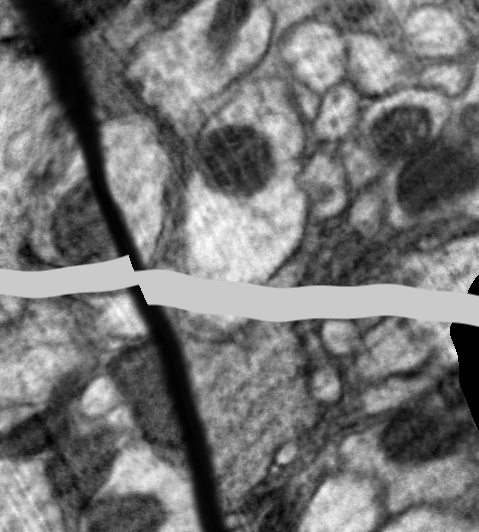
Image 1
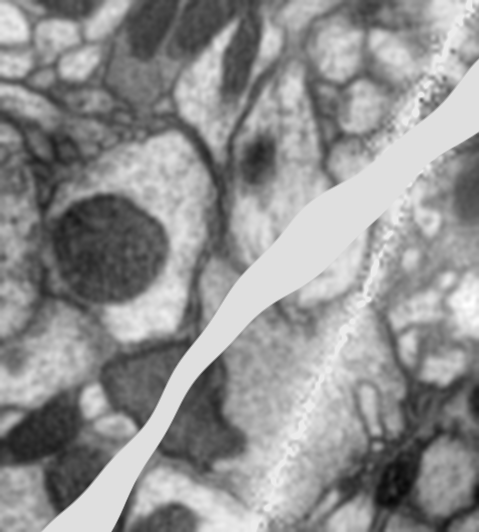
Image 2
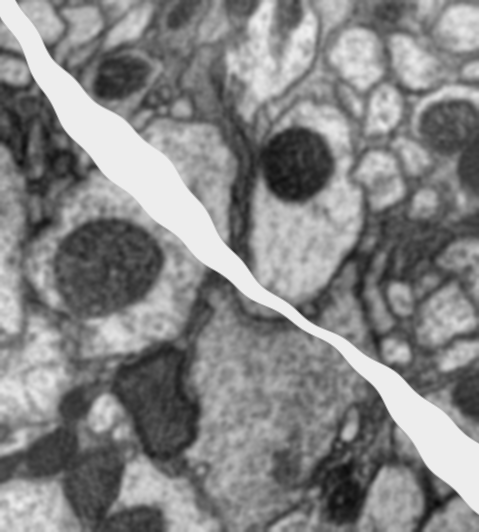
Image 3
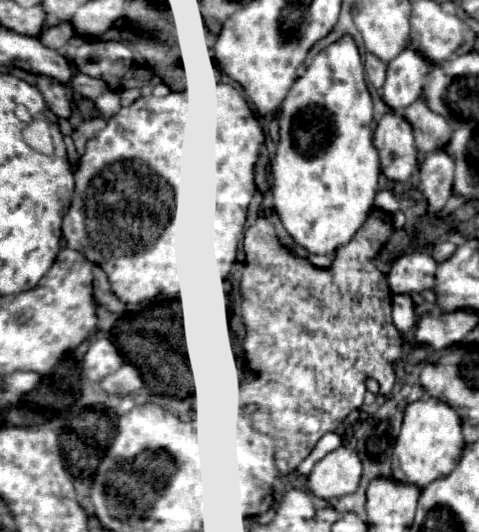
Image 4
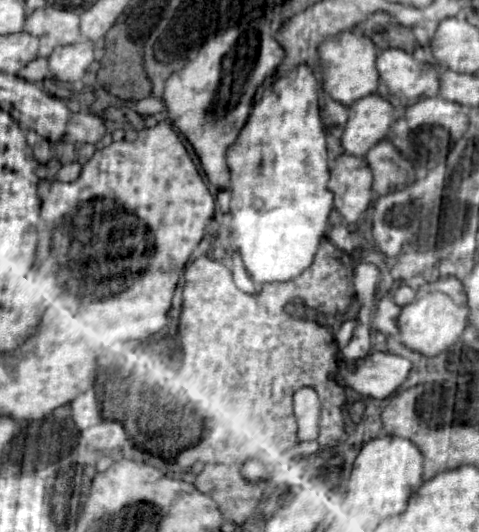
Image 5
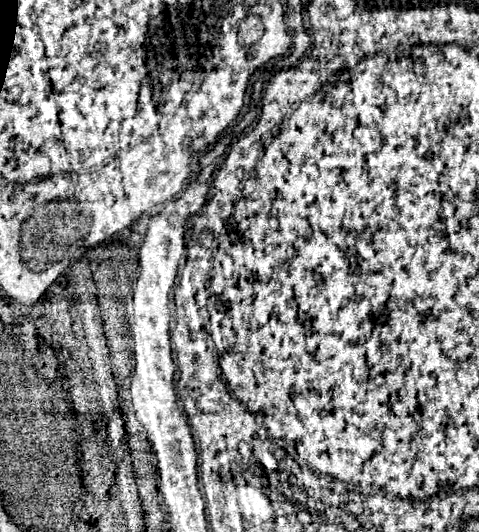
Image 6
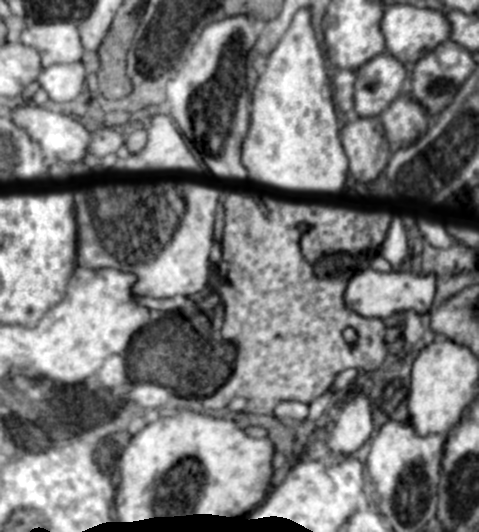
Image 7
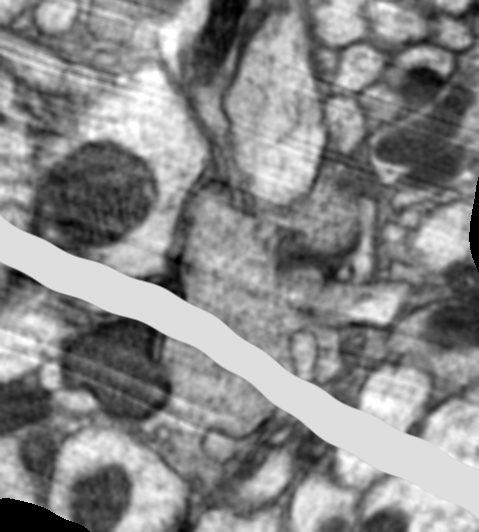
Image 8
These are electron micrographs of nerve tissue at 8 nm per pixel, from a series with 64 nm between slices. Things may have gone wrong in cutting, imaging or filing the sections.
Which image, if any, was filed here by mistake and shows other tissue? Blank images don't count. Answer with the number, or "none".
6

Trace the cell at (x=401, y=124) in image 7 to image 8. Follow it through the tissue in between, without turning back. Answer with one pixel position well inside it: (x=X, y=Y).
(x=385, y=106)

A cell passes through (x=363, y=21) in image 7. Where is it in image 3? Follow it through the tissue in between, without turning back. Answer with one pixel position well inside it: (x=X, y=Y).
(x=356, y=55)

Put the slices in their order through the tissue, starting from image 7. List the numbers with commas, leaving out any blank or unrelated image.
7, 8, 5, 2, 4, 1, 3

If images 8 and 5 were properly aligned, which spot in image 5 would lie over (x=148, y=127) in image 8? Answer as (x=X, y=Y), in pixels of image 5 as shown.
(x=153, y=187)

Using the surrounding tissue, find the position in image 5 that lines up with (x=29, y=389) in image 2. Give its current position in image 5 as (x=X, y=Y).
(x=25, y=398)

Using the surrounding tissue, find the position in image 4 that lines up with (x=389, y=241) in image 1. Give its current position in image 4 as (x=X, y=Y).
(x=458, y=208)

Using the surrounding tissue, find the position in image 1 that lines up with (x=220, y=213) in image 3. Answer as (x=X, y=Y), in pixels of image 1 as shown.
(x=151, y=209)

